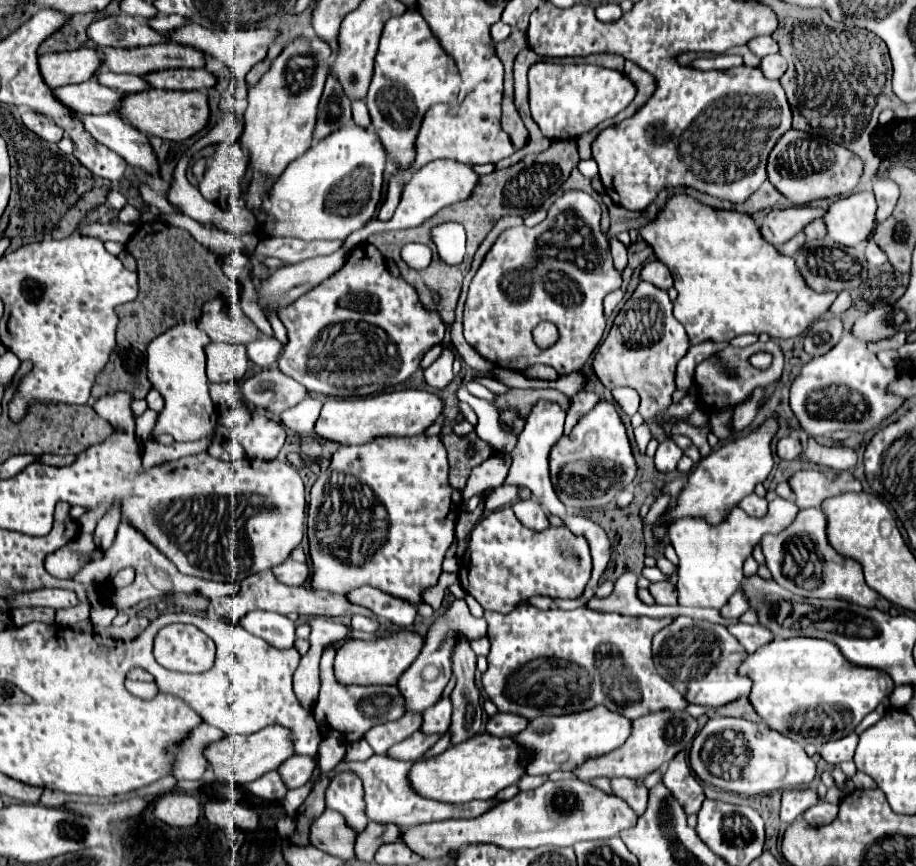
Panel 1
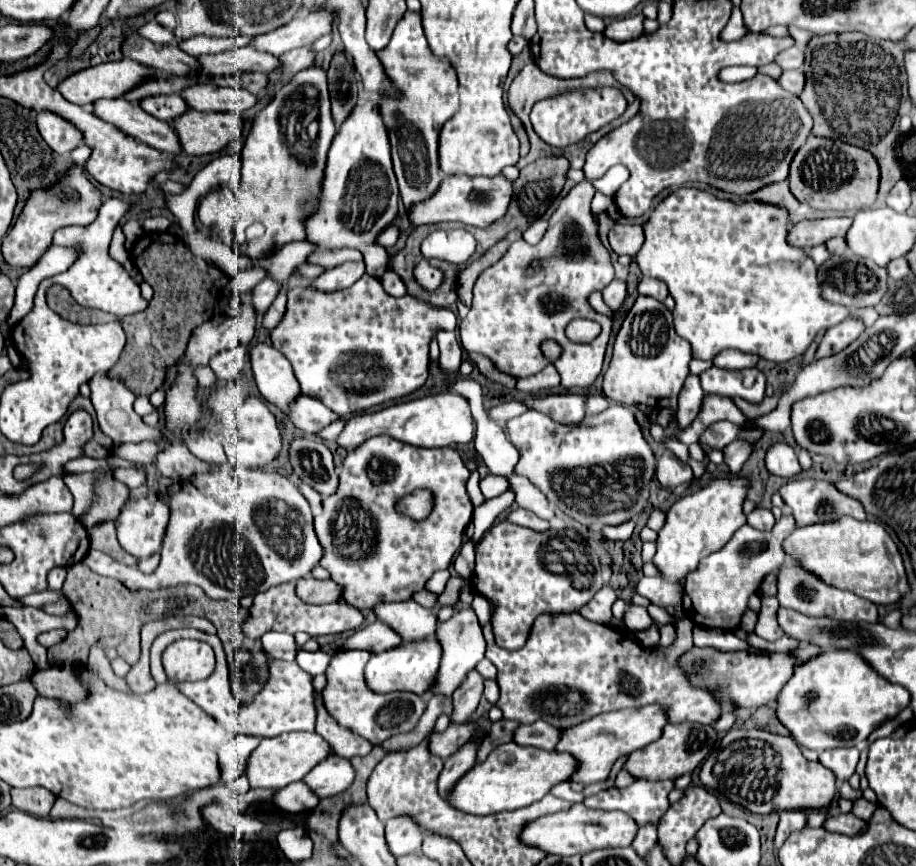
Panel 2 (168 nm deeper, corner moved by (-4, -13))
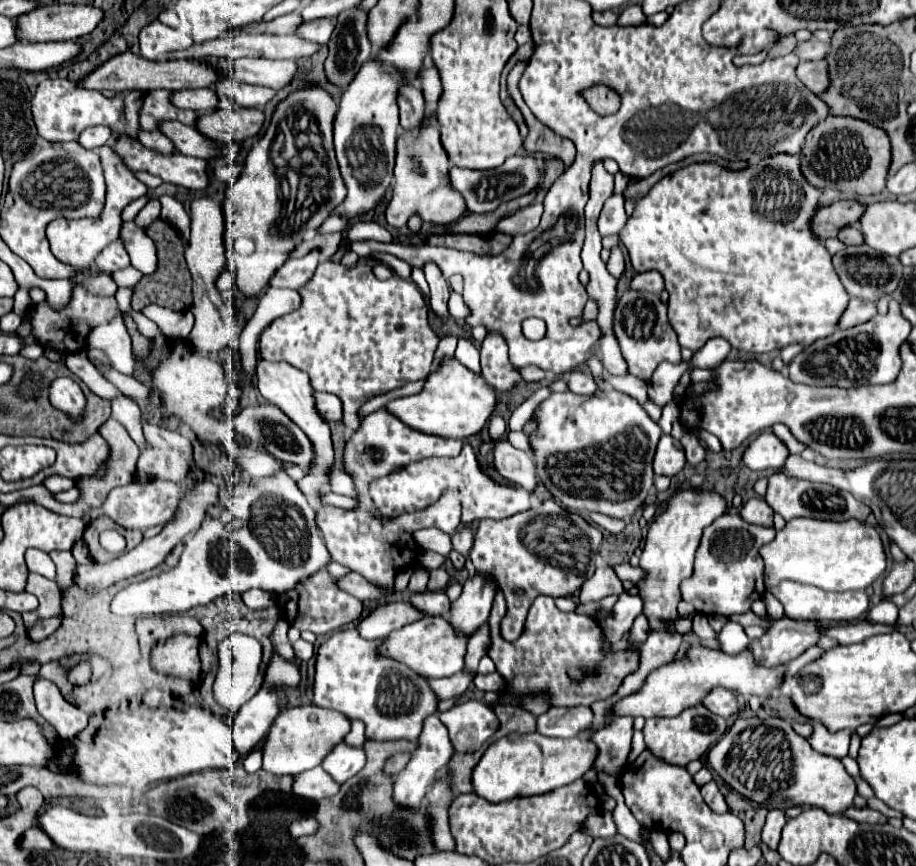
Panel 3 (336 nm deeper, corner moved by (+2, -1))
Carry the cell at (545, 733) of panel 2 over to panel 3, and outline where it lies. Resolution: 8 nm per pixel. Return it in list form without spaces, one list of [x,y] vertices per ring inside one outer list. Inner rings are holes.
[[[557,706],[537,718],[537,732],[551,738],[575,738],[591,728],[591,722],[589,706]]]

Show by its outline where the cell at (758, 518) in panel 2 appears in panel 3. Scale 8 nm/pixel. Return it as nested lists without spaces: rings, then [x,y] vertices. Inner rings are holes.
[[[751,498],[741,508],[741,518],[745,522],[759,524],[759,526],[773,526],[773,514],[775,512],[771,510],[771,506],[767,506],[763,498]]]

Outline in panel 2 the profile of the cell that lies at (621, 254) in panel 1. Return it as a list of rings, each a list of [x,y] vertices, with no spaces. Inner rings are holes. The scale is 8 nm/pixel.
[[[615,278],[615,280],[603,290],[603,300],[605,300],[613,310],[617,310],[617,308],[623,304],[623,300],[625,300],[625,292],[627,292],[625,280]]]

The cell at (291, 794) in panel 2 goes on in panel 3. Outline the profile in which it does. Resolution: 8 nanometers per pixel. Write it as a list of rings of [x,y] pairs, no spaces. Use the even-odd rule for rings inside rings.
[[[317,766],[315,770],[307,770],[305,774],[295,776],[293,792],[299,794],[301,798],[309,800],[323,800],[339,792],[339,784],[321,768]]]

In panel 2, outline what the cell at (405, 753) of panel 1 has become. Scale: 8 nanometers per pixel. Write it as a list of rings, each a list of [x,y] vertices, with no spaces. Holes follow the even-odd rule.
[[[461,724],[461,726],[451,726],[445,730],[445,732],[433,732],[431,738],[429,738],[429,752],[439,756],[439,758],[449,758],[455,750],[459,750],[467,740],[471,738],[477,738],[481,742],[483,738],[483,732],[477,730],[475,732],[475,726],[473,724]]]

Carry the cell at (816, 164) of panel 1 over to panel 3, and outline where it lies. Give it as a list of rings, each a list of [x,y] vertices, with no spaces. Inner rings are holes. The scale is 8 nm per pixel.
[[[829,116],[815,126],[801,152],[803,176],[815,188],[835,188],[841,192],[855,192],[859,196],[879,194],[885,190],[887,172],[891,166],[891,140],[887,132],[871,122],[853,116]]]

